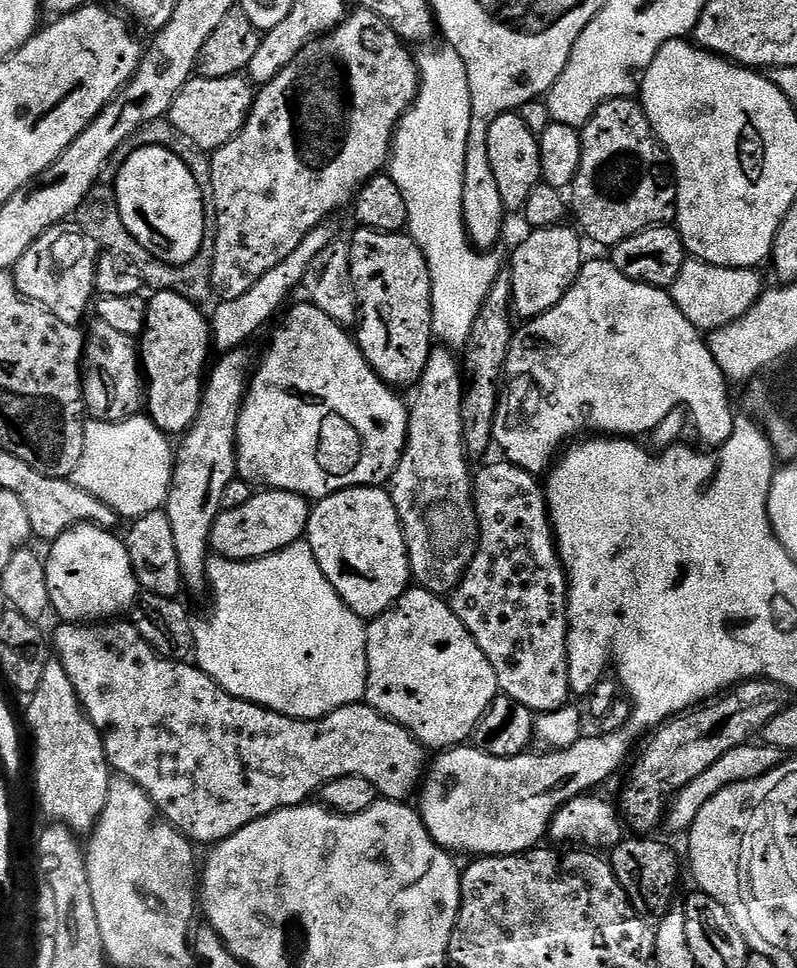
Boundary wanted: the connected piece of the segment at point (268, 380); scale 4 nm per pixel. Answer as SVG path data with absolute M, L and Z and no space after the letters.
M303 302L304 304L296 304L292 309L288 312L288 317L284 320L284 328L280 328L276 332L276 337L272 340L272 349L269 350L268 353L264 356L264 361L259 361L258 367L255 369L254 375L251 377L247 393L244 397L244 407L240 410L240 430L238 433L238 472L241 477L245 476L248 480L257 480L260 483L260 486L267 486L269 489L277 488L278 490L282 490L283 492L297 492L300 496L307 496L309 501L315 502L317 500L325 500L327 496L330 494L334 494L335 492L341 492L342 490L346 490L347 488L371 488L373 486L384 486L389 483L392 479L392 475L394 474L394 470L398 466L398 462L402 458L402 454L404 453L404 447L406 446L406 442L408 441L408 410L409 405L407 403L404 404L399 400L397 393L393 391L389 385L385 384L379 374L374 371L370 365L366 362L366 358L362 354L362 350L360 349L359 344L356 343L355 339L351 335L348 336L343 327L337 324L336 321L331 320L330 317L327 316L322 310L318 310L311 304L310 302Z

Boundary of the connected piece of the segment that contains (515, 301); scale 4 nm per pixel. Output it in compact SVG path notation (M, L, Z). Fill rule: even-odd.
M558 223L551 228L529 231L529 236L512 252L512 306L515 315L524 319L521 321L531 322L536 316L544 316L558 306L578 278L580 265L586 259L584 248L580 245L582 236L575 227L564 227L563 223Z

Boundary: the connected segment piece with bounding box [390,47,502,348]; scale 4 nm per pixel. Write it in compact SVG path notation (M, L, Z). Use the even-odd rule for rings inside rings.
M429 47L427 50L429 52L424 52L421 54L421 56L418 56L418 71L420 74L420 90L416 94L415 100L412 101L412 106L411 108L408 109L407 112L404 113L403 116L400 117L400 123L397 124L396 130L394 133L394 139L392 141L392 150L390 153L390 175L394 183L397 184L399 190L401 190L404 198L404 204L406 206L406 212L407 212L407 221L406 221L406 232L407 235L411 237L411 239L415 242L416 245L419 246L419 248L422 250L424 256L427 258L427 266L428 269L430 270L430 276L431 276L431 302L432 302L432 330L433 330L433 335L441 342L444 343L445 345L448 345L449 347L452 348L460 348L463 347L465 344L468 343L468 338L470 334L470 330L473 329L474 326L474 320L478 316L478 312L481 309L482 302L485 301L486 294L489 293L490 286L496 281L497 277L501 275L502 272L502 260L494 260L494 258L490 258L490 276L486 276L486 266L482 266L482 264L478 264L477 261L475 260L470 260L468 256L464 256L464 249L459 248L459 250L453 251L453 253L447 253L444 250L444 242L467 242L468 236L467 232L464 228L464 215L462 214L462 186L464 185L464 178L465 178L465 160L466 160L466 150L468 149L468 142L469 142L469 130L470 130L470 122L472 121L472 91L469 88L469 76L468 72L465 69L465 64L462 62L460 55L457 52L453 52L451 50L443 50L444 52L439 52L438 49Z

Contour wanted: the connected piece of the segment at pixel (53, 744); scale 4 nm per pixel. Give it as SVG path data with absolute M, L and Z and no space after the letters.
M59 659L49 660L42 686L31 693L29 700L32 701L28 704L27 727L37 734L39 741L40 793L44 807L52 813L56 823L63 824L71 832L91 833L104 813L114 779L100 731L85 712L70 682L70 674L66 674Z

